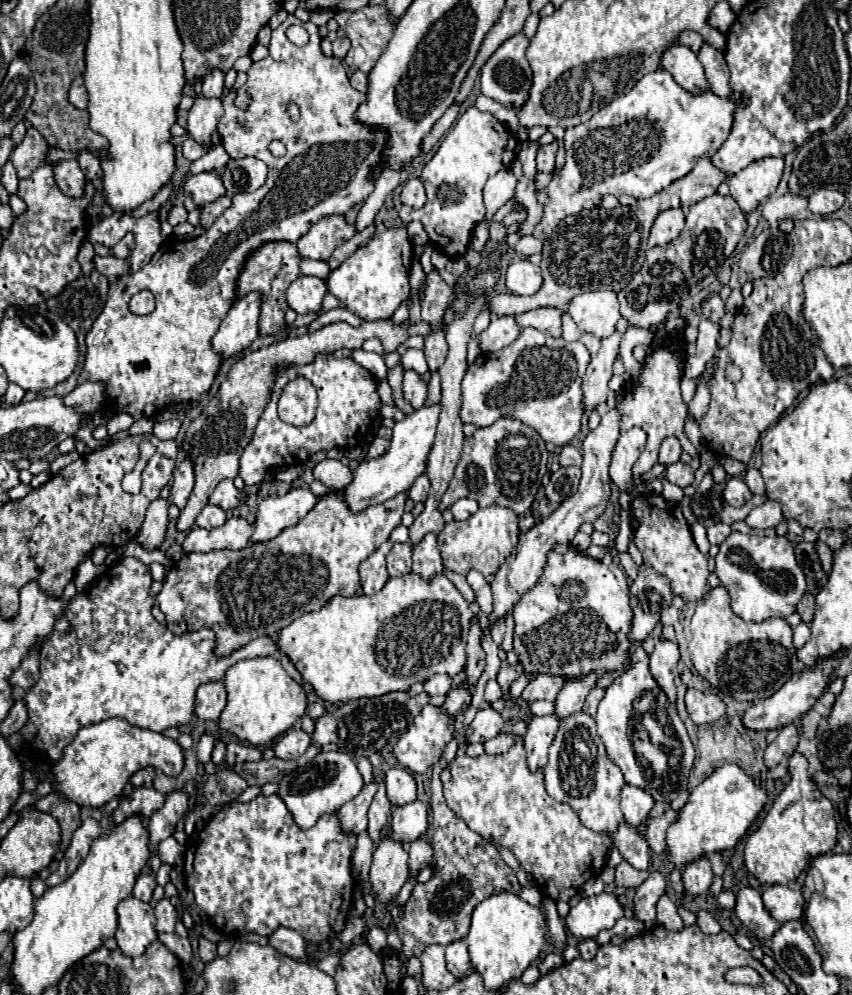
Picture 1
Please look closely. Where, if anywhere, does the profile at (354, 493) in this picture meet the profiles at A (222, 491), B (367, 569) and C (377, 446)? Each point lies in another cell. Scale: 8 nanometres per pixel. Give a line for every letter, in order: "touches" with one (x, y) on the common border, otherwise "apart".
A: apart
B: apart
C: touches (380, 455)

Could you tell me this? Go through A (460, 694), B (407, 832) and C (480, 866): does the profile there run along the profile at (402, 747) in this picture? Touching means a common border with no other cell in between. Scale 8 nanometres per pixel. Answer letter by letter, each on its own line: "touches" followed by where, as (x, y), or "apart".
A: touches (447, 713)
B: apart
C: touches (444, 747)

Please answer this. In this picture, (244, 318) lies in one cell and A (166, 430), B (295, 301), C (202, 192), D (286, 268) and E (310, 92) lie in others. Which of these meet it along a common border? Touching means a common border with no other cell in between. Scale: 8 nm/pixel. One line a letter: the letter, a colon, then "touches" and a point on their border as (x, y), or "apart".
A: apart
B: apart
C: apart
D: touches (259, 306)
E: touches (216, 331)

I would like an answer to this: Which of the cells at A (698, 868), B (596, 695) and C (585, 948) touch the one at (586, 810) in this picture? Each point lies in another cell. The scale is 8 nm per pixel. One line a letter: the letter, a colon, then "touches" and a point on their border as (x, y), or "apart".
A: apart
B: touches (588, 714)
C: apart

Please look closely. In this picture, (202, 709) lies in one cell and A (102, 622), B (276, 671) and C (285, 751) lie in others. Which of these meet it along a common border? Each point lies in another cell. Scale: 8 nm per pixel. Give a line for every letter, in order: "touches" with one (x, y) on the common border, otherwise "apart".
A: touches (197, 688)
B: touches (224, 701)
C: apart

